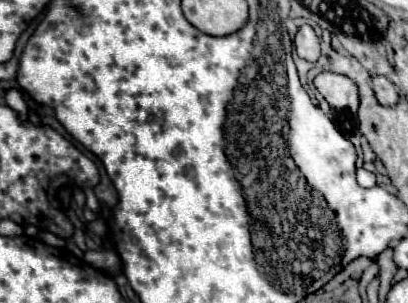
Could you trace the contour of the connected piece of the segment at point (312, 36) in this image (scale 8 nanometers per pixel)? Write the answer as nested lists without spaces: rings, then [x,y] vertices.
[[[302,25],[294,37],[294,47],[298,57],[314,63],[320,57],[320,41],[310,25]]]

